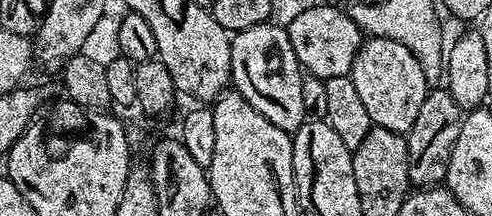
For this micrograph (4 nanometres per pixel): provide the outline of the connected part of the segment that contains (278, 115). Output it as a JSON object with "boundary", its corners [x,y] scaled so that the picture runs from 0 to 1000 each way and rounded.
{"boundary":[[[545,97],[480,148],[470,185],[467,292],[476,417],[551,574],[591,625],[624,560],[612,426],[618,343],[577,120]]]}

